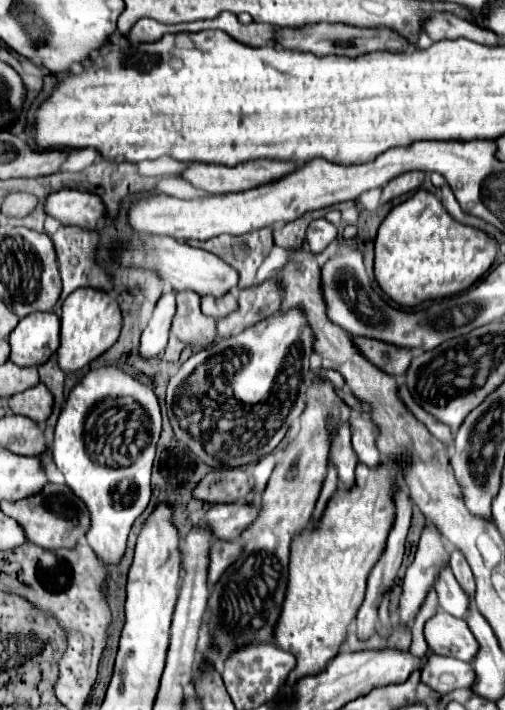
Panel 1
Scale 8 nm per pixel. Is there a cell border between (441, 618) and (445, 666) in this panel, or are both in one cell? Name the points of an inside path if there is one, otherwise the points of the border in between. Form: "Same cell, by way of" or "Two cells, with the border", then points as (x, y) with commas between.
Two cells, with the border (430, 654), (438, 654), (444, 657), (453, 657), (454, 659), (459, 659), (460, 661), (465, 661), (466, 663), (473, 664)

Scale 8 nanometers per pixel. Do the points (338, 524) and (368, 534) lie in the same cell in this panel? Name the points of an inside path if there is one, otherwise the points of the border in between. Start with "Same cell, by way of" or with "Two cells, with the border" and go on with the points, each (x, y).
Same cell, by way of (354, 528)

